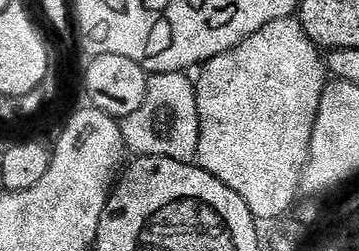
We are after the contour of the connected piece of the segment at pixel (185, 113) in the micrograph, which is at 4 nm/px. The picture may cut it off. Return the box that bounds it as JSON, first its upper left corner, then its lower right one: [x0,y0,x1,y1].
[122,72,199,163]

